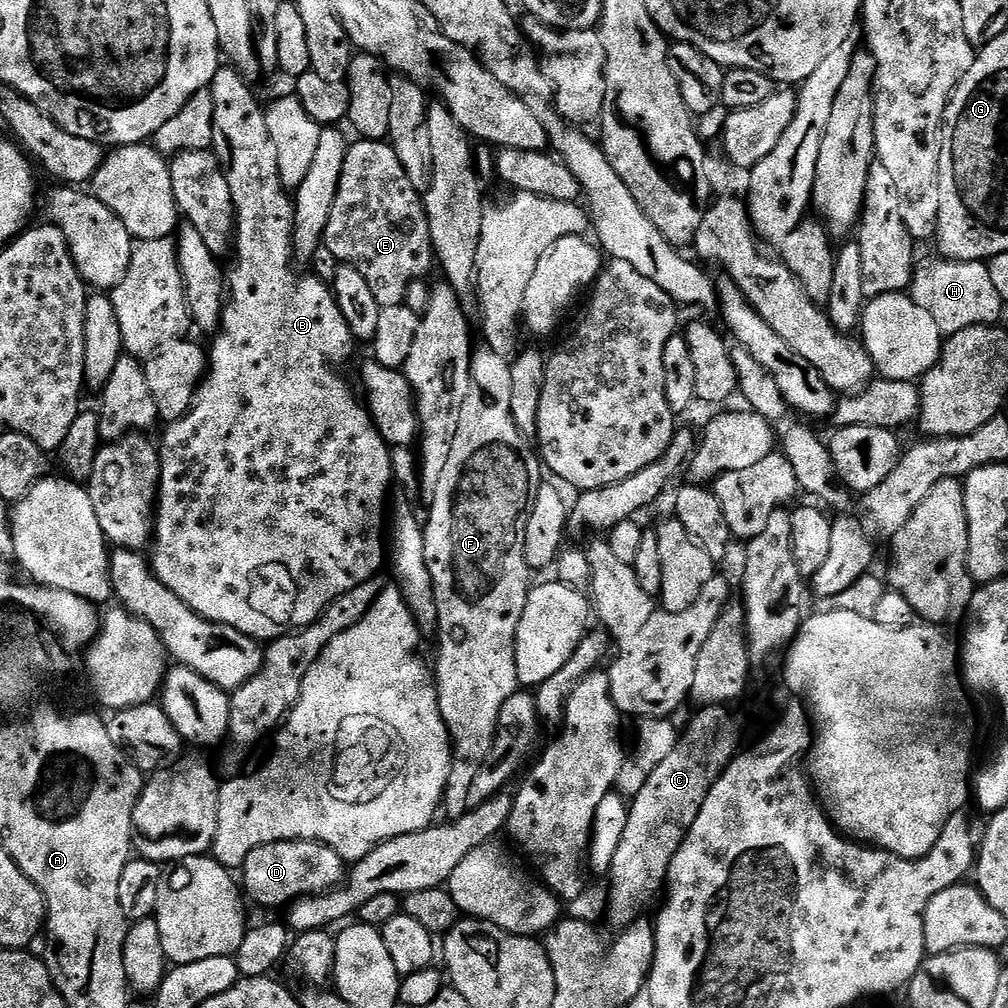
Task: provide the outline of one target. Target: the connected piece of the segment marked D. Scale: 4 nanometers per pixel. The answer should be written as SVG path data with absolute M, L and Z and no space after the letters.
M316 840L278 841L256 847L240 870L245 895L262 906L280 906L304 895L333 890L346 878L346 862L332 847Z

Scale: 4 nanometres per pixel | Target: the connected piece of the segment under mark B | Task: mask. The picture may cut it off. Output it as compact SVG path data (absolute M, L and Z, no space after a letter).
M221 66L216 72L216 77L212 80L210 91L214 98L214 142L212 148L219 158L220 164L224 167L226 174L226 182L230 182L230 196L234 198L234 210L236 211L236 234L234 237L234 257L236 261L232 264L232 269L229 267L226 272L226 300L227 307L225 307L220 322L218 325L219 331L215 333L216 341L212 344L212 349L207 349L206 355L210 365L201 385L196 389L196 399L193 403L192 409L186 413L182 418L171 421L167 425L168 428L164 432L164 437L158 440L158 447L160 449L160 490L156 498L156 518L154 521L154 539L150 545L150 567L152 572L158 578L158 582L162 582L162 586L169 588L174 594L178 594L178 598L182 598L182 602L186 602L186 606L190 606L190 610L194 610L203 620L210 621L211 624L225 624L226 626L234 626L234 630L238 630L242 634L251 636L257 642L271 642L280 636L287 636L295 633L297 630L307 628L309 624L315 624L323 617L324 611L330 607L342 594L346 594L346 590L354 590L354 586L358 586L362 582L373 579L374 574L380 568L380 563L385 563L386 560L386 536L380 533L380 519L384 516L384 499L388 496L388 483L393 483L394 477L392 475L392 463L390 462L390 445L380 436L380 432L376 429L376 424L372 420L372 416L367 410L367 407L362 403L361 397L355 396L352 393L352 388L348 385L346 377L340 373L340 367L347 362L352 356L352 351L358 347L358 341L352 335L350 326L346 326L346 318L342 318L342 310L336 305L336 298L332 295L331 287L324 283L313 274L307 276L299 276L296 273L297 265L294 263L294 253L292 250L292 217L294 215L294 200L290 195L289 189L285 188L280 180L280 167L278 166L278 146L274 146L274 142L270 138L270 130L266 126L266 118L264 117L265 109L260 108L260 104L256 101L256 96L252 93L253 85L245 80L235 68L231 66Z

